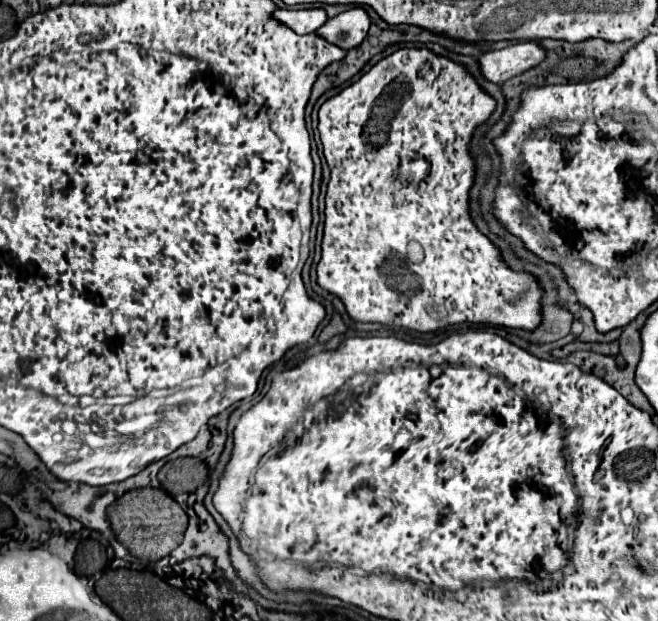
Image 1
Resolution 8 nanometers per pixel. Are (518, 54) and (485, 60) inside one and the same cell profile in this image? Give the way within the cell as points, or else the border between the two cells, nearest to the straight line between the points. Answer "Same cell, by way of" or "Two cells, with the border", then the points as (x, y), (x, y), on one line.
Same cell, by way of (501, 56)

